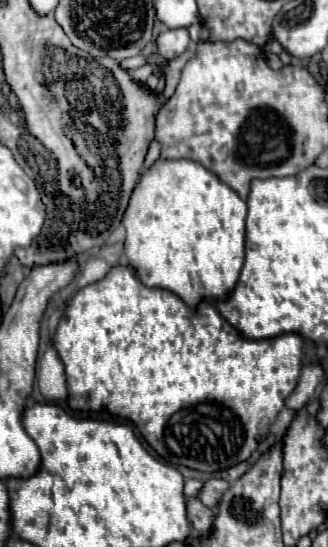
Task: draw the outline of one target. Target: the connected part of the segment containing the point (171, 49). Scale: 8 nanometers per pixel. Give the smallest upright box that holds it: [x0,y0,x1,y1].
[157,29,189,59]

